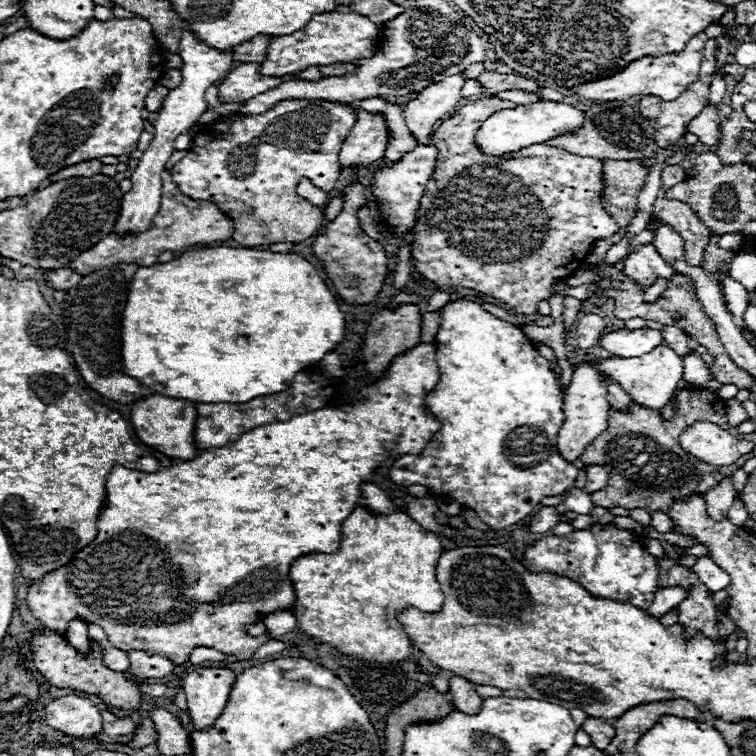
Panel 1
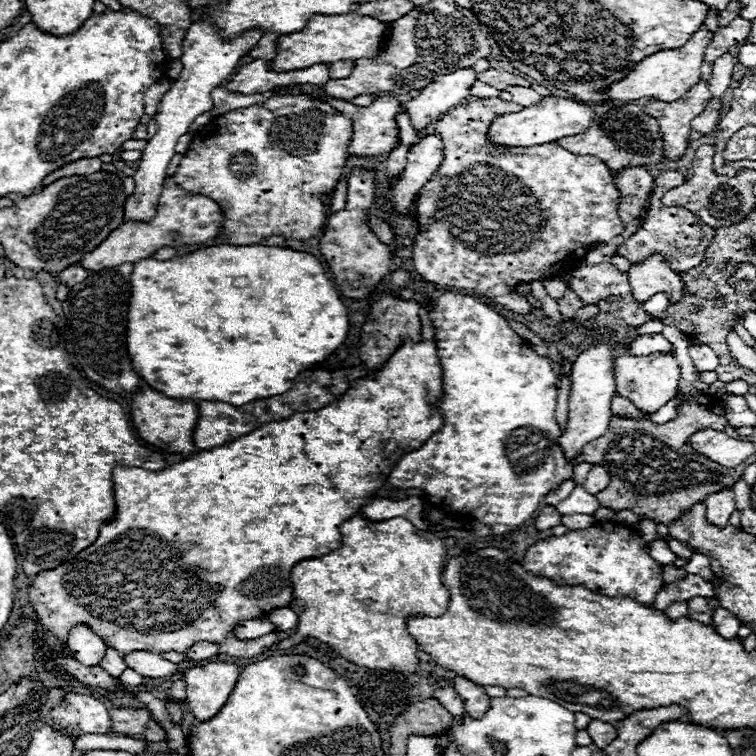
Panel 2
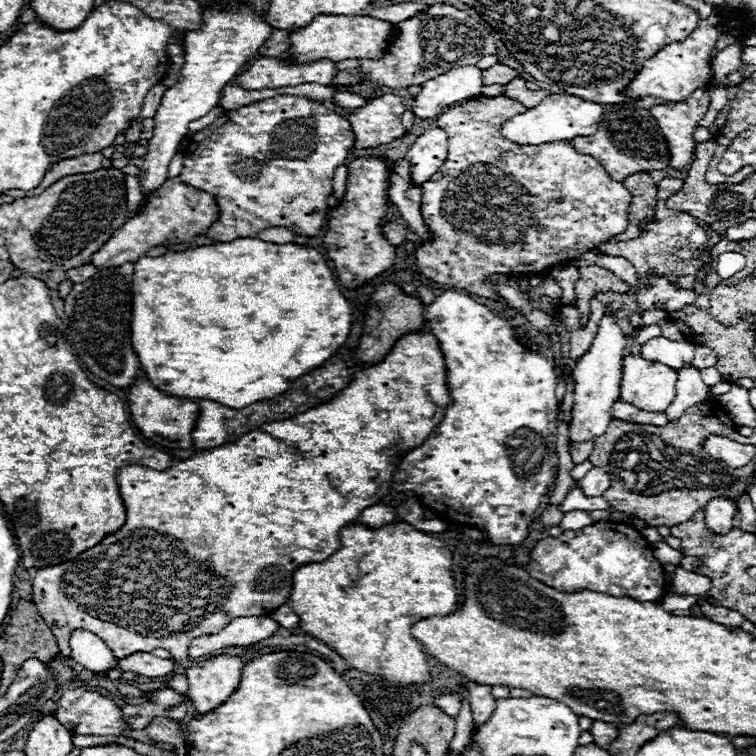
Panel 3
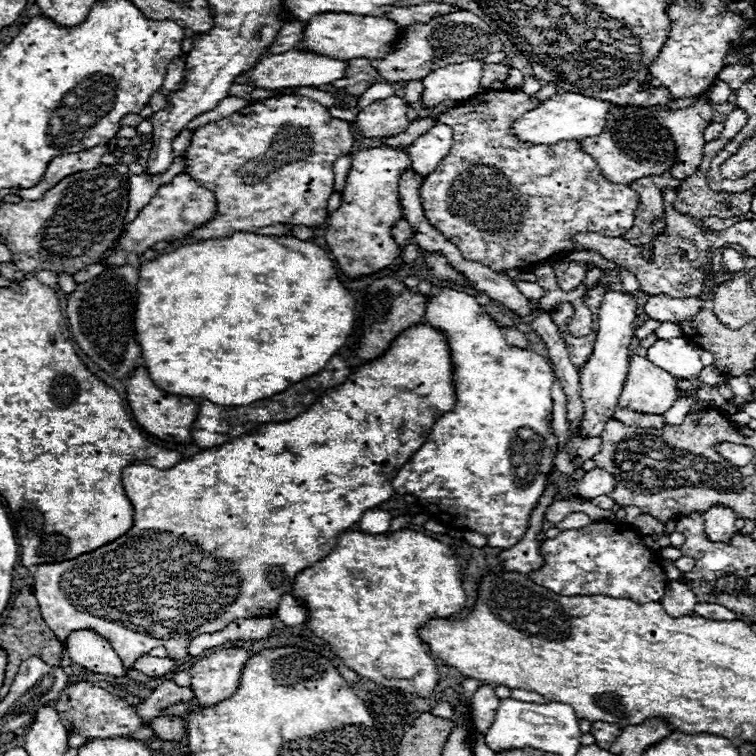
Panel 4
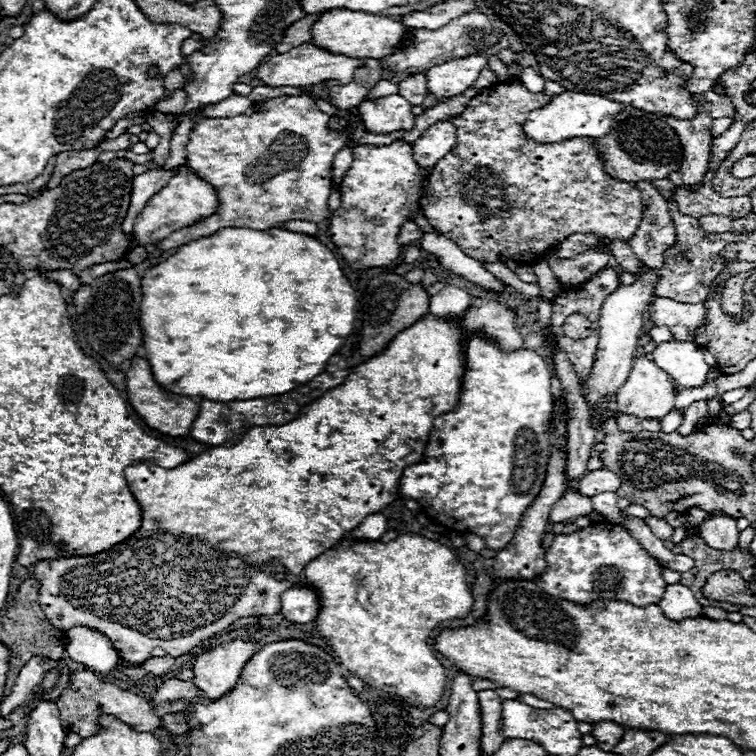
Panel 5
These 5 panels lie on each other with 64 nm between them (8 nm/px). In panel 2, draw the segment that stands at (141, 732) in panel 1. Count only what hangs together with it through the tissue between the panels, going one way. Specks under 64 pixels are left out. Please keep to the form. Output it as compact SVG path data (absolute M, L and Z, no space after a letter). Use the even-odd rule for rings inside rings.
M154 720L146 724L146 730L142 734L146 736L146 742L162 742L166 738L166 730L160 724L156 724Z

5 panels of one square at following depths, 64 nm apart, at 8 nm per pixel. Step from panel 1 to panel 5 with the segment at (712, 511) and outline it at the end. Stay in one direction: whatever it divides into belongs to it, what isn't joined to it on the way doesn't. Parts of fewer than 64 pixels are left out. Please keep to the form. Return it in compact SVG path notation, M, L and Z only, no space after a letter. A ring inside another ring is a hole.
M720 512L714 514L706 524L702 524L702 540L714 548L714 550L734 550L738 544L738 530L736 530L736 518Z

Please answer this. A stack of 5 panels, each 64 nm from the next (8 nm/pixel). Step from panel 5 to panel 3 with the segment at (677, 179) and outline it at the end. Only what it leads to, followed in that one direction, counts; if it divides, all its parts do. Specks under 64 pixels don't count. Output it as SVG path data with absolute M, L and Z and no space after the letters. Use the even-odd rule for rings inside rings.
M704 88L692 92L684 102L678 102L674 106L654 106L650 108L652 116L656 116L656 122L660 124L660 130L664 132L668 146L670 146L670 166L674 170L688 168L694 158L694 130L698 128L698 122L706 116L710 106L710 96Z

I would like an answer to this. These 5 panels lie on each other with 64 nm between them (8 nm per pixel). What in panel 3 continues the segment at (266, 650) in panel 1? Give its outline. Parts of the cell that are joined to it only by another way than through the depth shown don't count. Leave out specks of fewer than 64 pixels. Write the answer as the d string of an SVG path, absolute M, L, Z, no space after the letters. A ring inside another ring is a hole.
M406 522L380 530L354 524L340 530L340 548L330 558L300 566L292 580L288 604L302 616L300 628L328 644L350 668L400 686L428 682L428 654L410 630L422 618L456 612L452 552L442 540L426 536Z

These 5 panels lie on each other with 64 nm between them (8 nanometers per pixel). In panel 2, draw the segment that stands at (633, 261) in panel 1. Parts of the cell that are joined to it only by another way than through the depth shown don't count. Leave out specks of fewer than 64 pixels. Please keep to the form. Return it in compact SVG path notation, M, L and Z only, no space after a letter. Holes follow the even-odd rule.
M652 256L642 264L632 264L630 270L630 286L632 294L638 302L646 302L656 292L664 292L668 300L680 302L682 294L686 294L684 284L680 282L680 276L668 268L668 264L662 262L660 256Z

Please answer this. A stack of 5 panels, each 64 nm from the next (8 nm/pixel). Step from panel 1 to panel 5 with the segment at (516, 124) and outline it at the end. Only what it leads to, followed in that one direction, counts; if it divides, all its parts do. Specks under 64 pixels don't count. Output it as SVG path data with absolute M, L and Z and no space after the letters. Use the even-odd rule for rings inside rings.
M566 90L558 96L554 96L552 102L546 104L544 108L532 110L528 114L526 124L524 124L524 132L528 132L528 136L532 136L536 142L542 142L542 144L550 144L556 140L568 140L574 136L578 136L578 138L580 136L602 138L612 130L614 116L620 114L624 108L626 108L626 104L616 102L616 100L608 100L604 96Z

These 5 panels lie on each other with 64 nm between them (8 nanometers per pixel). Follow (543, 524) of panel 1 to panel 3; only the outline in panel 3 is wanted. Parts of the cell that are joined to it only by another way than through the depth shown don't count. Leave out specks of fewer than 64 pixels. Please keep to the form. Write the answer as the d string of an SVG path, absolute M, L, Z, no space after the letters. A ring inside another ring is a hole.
M544 506L542 514L540 514L540 522L544 526L558 526L562 518L564 518L564 512L560 506Z

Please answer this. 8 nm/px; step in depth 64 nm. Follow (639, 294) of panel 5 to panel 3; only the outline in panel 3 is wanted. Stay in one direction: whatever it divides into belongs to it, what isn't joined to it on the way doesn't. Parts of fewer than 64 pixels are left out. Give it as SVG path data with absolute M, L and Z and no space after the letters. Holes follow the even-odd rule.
M606 310L592 348L574 366L574 408L570 422L570 440L586 442L602 436L612 420L612 404L620 396L622 378L622 358L626 354L626 334L616 320L616 310Z

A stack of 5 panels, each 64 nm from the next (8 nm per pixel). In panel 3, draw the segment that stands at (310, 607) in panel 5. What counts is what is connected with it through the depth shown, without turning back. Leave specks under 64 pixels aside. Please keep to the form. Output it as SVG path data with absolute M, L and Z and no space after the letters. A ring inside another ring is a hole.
M282 604L280 608L276 608L276 612L272 612L270 616L284 628L294 628L300 624L300 616L288 604Z

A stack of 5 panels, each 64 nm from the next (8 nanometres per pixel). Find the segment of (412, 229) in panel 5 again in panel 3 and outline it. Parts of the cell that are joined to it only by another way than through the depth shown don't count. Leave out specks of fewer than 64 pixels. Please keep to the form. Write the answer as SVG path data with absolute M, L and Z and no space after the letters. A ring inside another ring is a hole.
M388 222L388 224L384 224L384 234L386 234L388 242L392 242L394 246L400 246L406 240L408 230L398 222Z

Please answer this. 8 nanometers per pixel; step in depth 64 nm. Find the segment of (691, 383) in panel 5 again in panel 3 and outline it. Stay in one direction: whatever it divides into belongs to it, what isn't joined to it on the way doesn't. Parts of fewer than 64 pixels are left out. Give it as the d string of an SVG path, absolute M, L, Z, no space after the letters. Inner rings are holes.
M658 336L654 340L650 340L648 344L642 346L642 356L646 360L654 360L654 362L662 362L666 366L670 366L672 370L680 370L686 366L694 366L694 344L682 342L682 340L668 340L664 336Z

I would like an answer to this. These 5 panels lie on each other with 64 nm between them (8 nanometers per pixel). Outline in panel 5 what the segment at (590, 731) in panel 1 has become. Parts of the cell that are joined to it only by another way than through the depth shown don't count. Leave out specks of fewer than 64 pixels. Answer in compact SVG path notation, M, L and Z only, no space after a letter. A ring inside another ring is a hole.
M596 722L592 724L590 734L596 738L596 746L604 750L612 750L624 736L624 726L614 724L614 722Z

